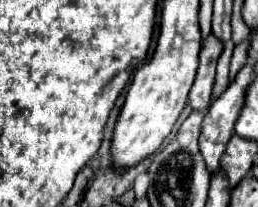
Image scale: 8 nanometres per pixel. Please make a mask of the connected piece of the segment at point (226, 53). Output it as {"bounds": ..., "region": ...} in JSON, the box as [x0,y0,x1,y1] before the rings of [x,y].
{"bounds":[211,42,233,102],"region":[[[233,42],[225,44],[219,60],[217,60],[217,76],[215,76],[215,84],[213,84],[213,92],[211,92],[211,102],[221,96],[225,92],[225,88],[229,86],[229,60],[233,54]]]}

